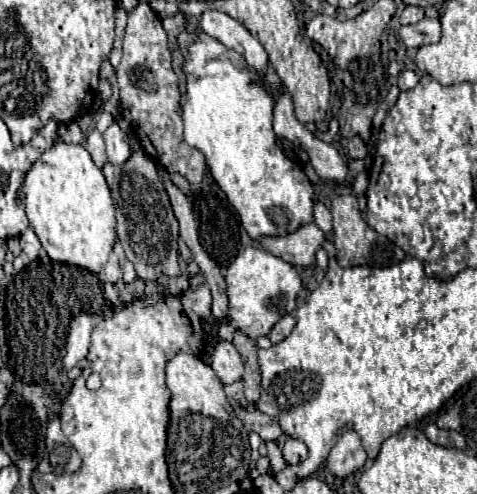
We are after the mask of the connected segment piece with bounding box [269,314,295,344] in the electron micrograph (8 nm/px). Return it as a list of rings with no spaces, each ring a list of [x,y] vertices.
[[[285,314],[285,316],[271,328],[269,340],[271,340],[273,344],[277,344],[277,340],[283,340],[285,336],[289,336],[289,332],[293,330],[293,324],[295,324],[293,316],[291,316],[291,314]]]

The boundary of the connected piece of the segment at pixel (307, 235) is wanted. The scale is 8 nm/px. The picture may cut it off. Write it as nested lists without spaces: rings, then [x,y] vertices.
[[[305,224],[297,232],[281,238],[261,238],[259,246],[273,256],[283,258],[295,268],[309,268],[315,264],[315,252],[327,242],[327,234],[317,224]]]

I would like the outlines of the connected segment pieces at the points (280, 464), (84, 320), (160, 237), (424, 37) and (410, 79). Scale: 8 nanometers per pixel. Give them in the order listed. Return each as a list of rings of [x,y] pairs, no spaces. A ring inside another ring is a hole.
[[[267,442],[267,448],[269,448],[269,468],[267,468],[267,474],[269,476],[277,476],[287,464],[285,464],[285,460],[281,456],[281,450],[279,450],[279,446],[275,442]]]
[[[79,314],[71,320],[71,328],[69,328],[69,336],[67,336],[67,356],[63,358],[65,364],[65,372],[75,368],[79,360],[83,360],[87,356],[87,348],[89,348],[89,338],[91,338],[91,316],[89,314]]]
[[[137,150],[121,168],[105,164],[103,172],[117,208],[117,238],[123,244],[124,251],[127,254],[133,254],[137,276],[141,280],[155,280],[161,274],[179,276],[181,274],[177,264],[179,224],[173,216],[171,204],[163,188],[163,182],[157,174],[155,162],[149,158],[147,152]]]
[[[423,18],[417,24],[411,26],[401,26],[399,28],[399,40],[407,46],[407,48],[419,48],[423,44],[433,44],[441,38],[441,24],[439,20],[431,20],[431,18]]]
[[[403,70],[399,76],[399,88],[401,90],[411,90],[419,82],[419,74],[415,70]]]

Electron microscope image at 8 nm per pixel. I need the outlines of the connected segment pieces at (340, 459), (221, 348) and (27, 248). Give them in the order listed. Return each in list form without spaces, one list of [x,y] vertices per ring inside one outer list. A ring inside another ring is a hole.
[[[347,430],[339,442],[331,448],[331,454],[325,462],[325,466],[329,468],[329,472],[337,478],[345,478],[349,474],[355,474],[359,468],[363,468],[367,456],[365,450],[361,446],[361,438],[357,436],[357,432]]]
[[[221,340],[211,354],[211,368],[215,370],[217,378],[223,384],[233,384],[237,380],[241,380],[245,364],[243,358],[239,356],[239,352],[235,350],[235,346],[231,342]]]
[[[27,228],[27,230],[21,234],[21,248],[23,248],[23,252],[25,252],[31,260],[35,260],[35,258],[39,256],[41,242],[39,242],[39,238],[35,236],[35,232],[33,232],[31,228]]]

